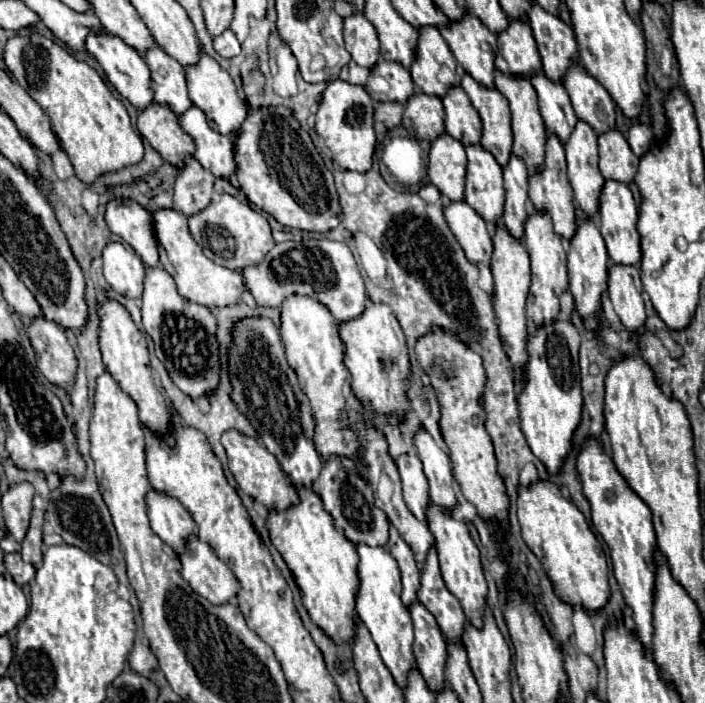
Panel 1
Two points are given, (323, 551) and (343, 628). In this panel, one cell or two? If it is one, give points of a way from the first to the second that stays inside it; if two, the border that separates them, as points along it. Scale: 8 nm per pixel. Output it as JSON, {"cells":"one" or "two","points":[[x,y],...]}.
{"cells":"one","points":[[343,607]]}

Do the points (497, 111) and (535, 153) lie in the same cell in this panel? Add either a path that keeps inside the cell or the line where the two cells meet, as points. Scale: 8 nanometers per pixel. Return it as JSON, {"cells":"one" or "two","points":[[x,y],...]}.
{"cells":"two","points":[[496,89],[499,90],[501,94],[503,94],[504,99],[507,99],[508,107],[510,108],[512,114],[512,155]]}

